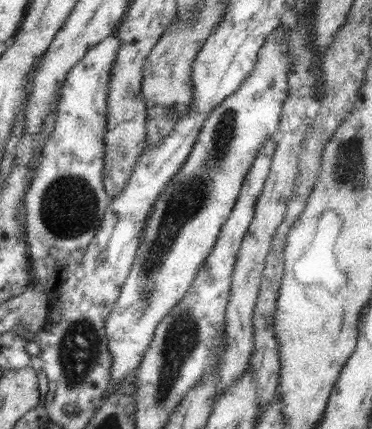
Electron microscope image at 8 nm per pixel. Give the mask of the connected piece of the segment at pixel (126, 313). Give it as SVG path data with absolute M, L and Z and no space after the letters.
M275 29L265 41L263 47L259 49L255 67L249 77L241 83L241 87L233 95L225 98L225 101L221 102L221 105L213 109L211 114L205 118L205 122L199 130L199 137L183 166L167 182L165 191L161 192L161 196L153 204L153 210L145 222L142 239L129 275L105 322L105 333L107 333L112 363L109 386L102 397L101 404L108 396L122 387L124 379L138 370L145 351L149 349L149 343L153 341L158 323L187 295L193 279L197 277L197 271L203 267L205 259L211 255L211 251L219 239L221 227L236 204L245 176L249 172L255 156L259 154L261 144L278 133L283 102L288 95L289 55L287 55L287 45L285 45L285 29Z

